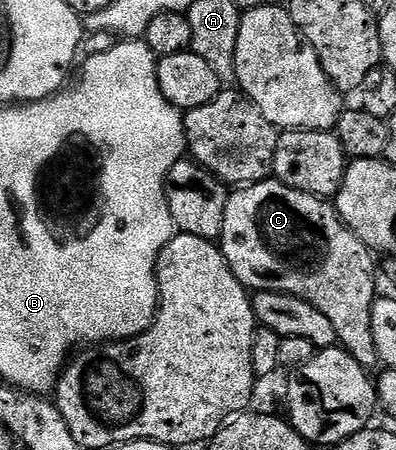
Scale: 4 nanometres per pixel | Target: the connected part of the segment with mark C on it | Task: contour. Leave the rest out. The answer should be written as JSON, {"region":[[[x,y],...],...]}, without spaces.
{"region":[[[270,177],[261,183],[250,183],[244,189],[228,196],[225,212],[221,214],[221,238],[219,246],[229,262],[231,273],[250,292],[281,291],[294,295],[319,309],[335,328],[337,341],[359,365],[366,369],[378,366],[377,350],[369,329],[369,310],[375,298],[373,292],[374,256],[365,243],[349,227],[337,218],[334,208],[329,207],[320,195],[303,193],[278,183]]]}

